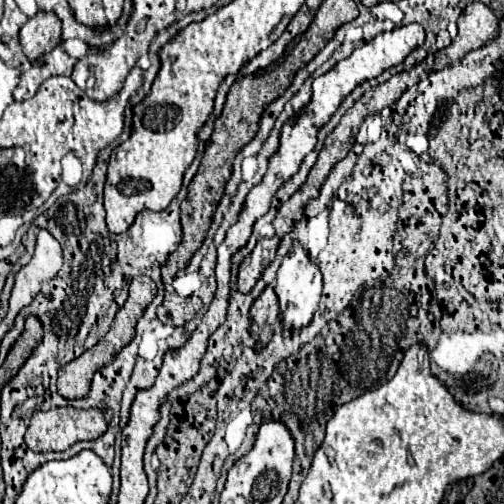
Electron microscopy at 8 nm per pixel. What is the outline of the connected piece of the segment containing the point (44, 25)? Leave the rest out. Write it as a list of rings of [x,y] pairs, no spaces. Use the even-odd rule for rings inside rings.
[[[39,11],[21,27],[23,53],[33,65],[39,65],[43,55],[53,51],[61,43],[61,25],[55,13]]]

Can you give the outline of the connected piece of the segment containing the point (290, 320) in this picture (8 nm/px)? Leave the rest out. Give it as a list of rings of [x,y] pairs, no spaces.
[[[295,245],[291,253],[285,255],[277,271],[277,281],[275,281],[275,293],[279,299],[279,319],[291,333],[297,333],[311,323],[313,313],[317,311],[317,305],[319,305],[321,285],[323,285],[323,279],[321,279],[317,263],[309,259],[307,251],[301,245]]]

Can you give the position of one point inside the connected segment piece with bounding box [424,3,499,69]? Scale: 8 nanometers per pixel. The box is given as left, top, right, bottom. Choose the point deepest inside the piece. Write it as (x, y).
(478, 26)

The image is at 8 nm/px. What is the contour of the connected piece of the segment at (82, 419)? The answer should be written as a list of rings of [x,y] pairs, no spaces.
[[[61,407],[51,411],[39,411],[33,415],[29,429],[25,433],[25,443],[31,451],[65,451],[77,441],[93,441],[107,431],[107,423],[99,409],[75,409],[75,407]]]

